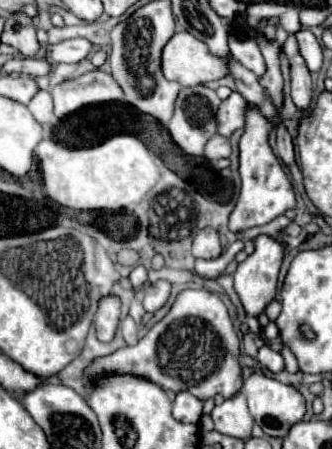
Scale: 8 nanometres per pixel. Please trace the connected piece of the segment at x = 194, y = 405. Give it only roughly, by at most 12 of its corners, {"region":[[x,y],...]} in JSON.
{"region":[[179,392],[173,402],[173,418],[197,424],[203,400]]}

